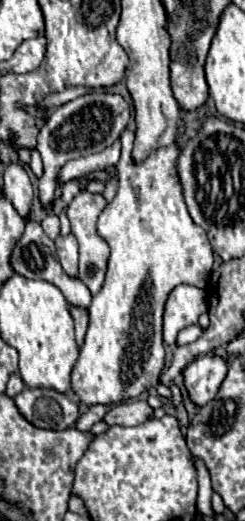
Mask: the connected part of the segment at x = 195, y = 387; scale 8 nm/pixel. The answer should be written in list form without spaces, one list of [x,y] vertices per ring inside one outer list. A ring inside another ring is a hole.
[[[204,354],[190,362],[184,370],[184,382],[192,402],[198,406],[208,404],[216,396],[222,380],[226,378],[226,372],[228,362],[214,354]]]

